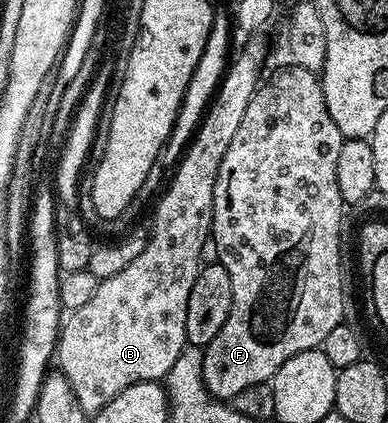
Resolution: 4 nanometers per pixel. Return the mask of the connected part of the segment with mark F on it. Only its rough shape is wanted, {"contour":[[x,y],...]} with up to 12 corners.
{"contour":[[321,80],[258,86],[213,190],[232,401],[346,322]]}

